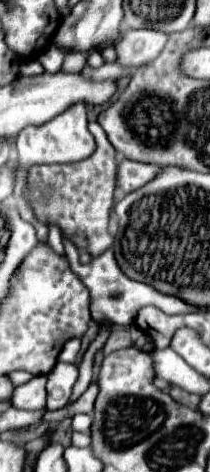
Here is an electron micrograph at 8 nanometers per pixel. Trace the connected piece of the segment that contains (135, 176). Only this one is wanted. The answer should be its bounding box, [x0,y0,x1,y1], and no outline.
[118,160,160,194]

